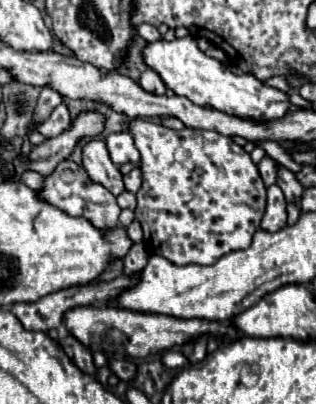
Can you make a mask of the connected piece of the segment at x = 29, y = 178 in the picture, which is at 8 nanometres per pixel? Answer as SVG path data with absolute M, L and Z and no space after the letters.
M31 170L21 175L20 181L33 190L40 190L44 186L43 176Z

